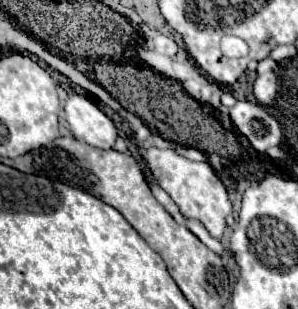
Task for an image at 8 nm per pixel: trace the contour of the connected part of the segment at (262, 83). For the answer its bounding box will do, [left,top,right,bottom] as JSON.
[254,60,278,106]

